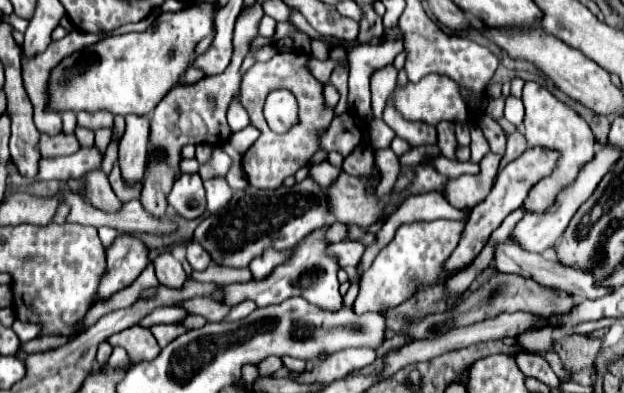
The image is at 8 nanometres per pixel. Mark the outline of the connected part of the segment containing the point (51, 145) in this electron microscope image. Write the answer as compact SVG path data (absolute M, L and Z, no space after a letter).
M40 134L38 140L38 152L40 156L68 156L76 150L80 150L80 144L74 134Z

